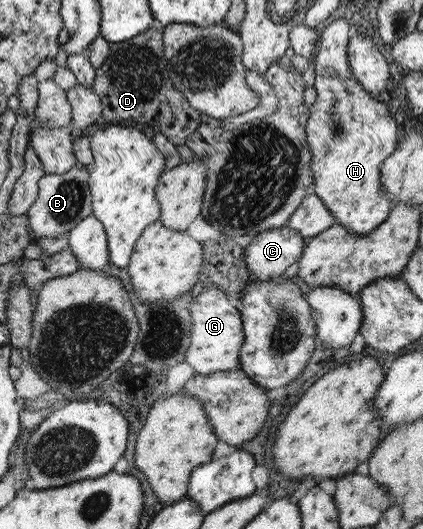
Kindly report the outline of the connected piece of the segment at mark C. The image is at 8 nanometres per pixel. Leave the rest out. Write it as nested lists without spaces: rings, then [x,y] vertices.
[[[286,226],[256,233],[244,252],[249,278],[260,282],[280,278],[288,266],[300,259],[305,244],[298,231]]]

